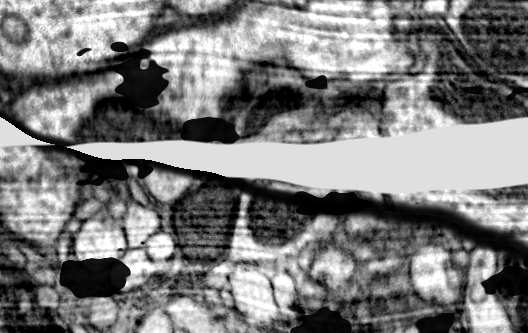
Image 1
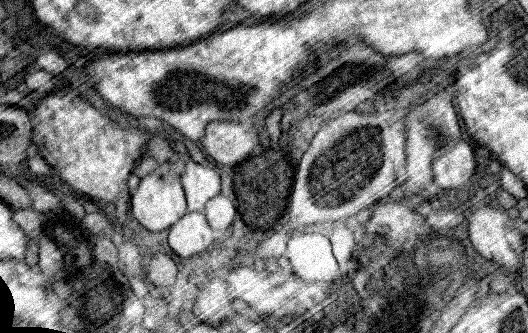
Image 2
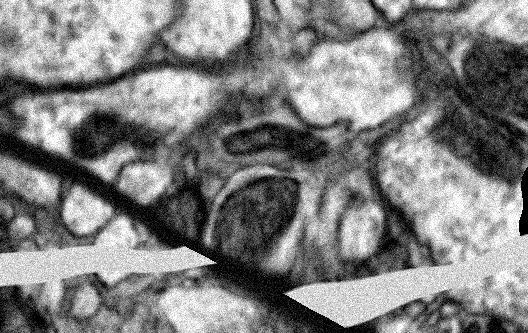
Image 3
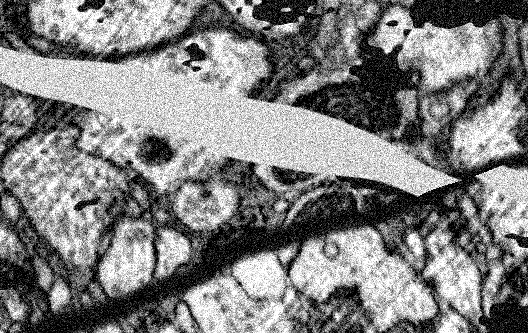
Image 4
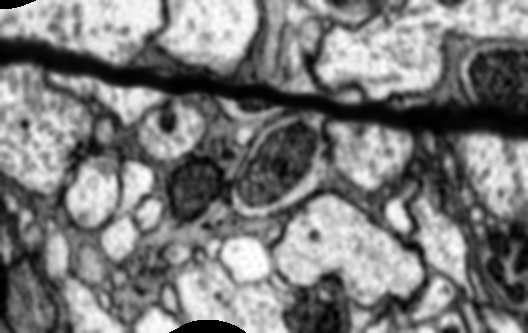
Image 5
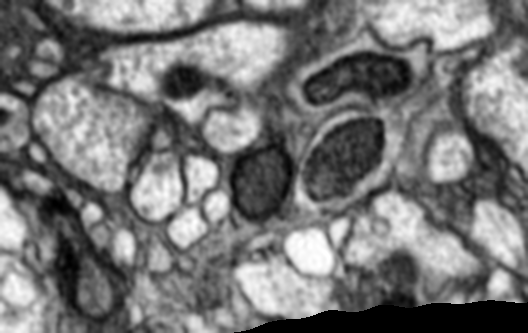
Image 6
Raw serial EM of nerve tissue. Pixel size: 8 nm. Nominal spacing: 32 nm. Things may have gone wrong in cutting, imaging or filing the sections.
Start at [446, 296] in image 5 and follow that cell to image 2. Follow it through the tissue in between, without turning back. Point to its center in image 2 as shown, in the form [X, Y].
[501, 283]

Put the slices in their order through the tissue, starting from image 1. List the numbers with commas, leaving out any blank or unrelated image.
1, 2, 3, 6, 4, 5

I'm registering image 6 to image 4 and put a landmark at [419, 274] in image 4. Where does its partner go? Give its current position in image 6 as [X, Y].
[468, 238]

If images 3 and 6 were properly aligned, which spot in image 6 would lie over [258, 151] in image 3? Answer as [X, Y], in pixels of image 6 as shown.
[340, 91]

